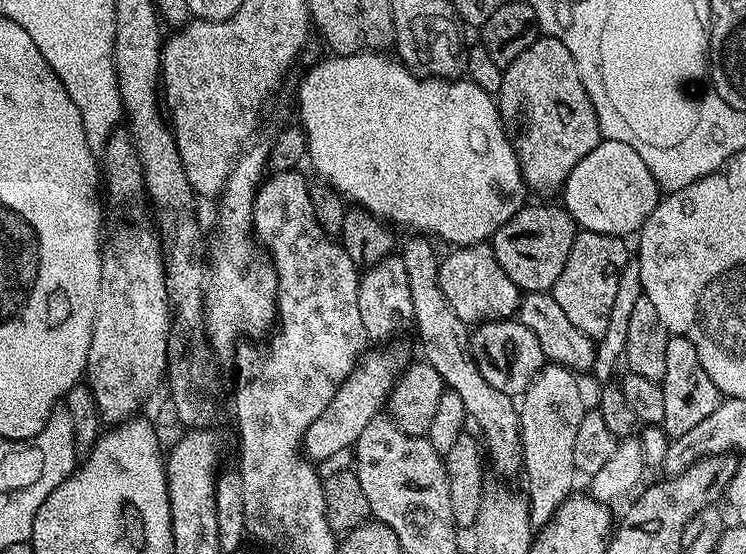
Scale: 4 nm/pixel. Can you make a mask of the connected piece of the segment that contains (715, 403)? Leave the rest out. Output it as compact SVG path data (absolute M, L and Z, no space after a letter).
M681 336L669 337L666 346L666 374L661 386L664 394L664 418L661 427L671 439L681 437L712 414L720 405L722 394L714 386L709 374L698 359L693 343Z

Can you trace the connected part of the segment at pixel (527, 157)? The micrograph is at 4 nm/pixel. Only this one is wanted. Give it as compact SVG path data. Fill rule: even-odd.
M541 35L504 69L498 107L527 191L537 192L540 198L547 197L547 192L559 193L570 170L584 163L586 154L597 148L602 139L578 66L574 66L570 50L553 36Z

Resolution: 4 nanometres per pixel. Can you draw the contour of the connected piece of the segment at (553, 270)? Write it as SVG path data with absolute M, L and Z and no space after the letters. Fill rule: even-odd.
M536 202L540 204L525 203L524 207L510 218L490 238L494 258L498 258L498 266L506 270L506 275L514 282L514 286L520 288L521 293L526 292L551 292L554 282L558 282L558 274L562 274L562 266L566 266L566 258L570 258L570 246L574 246L574 238L578 231L578 225L572 215L563 206L556 208L548 202Z

